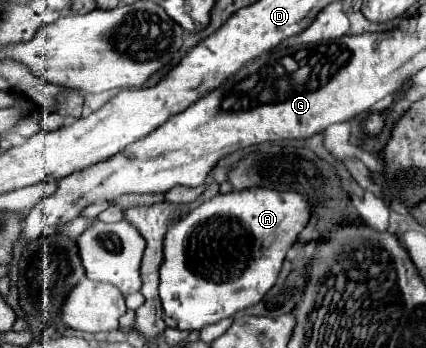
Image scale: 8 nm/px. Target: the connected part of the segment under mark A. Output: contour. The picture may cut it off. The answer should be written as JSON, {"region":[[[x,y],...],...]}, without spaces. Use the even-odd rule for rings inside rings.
{"region":[[[250,187],[226,195],[218,193],[182,219],[174,221],[164,237],[164,261],[160,265],[160,301],[166,325],[184,331],[198,331],[204,325],[256,305],[276,285],[282,261],[294,245],[296,235],[308,225],[312,209],[312,203],[308,203],[298,191]]]}

